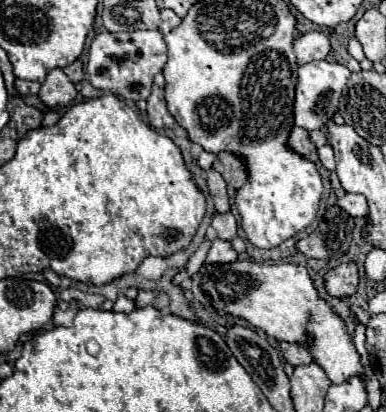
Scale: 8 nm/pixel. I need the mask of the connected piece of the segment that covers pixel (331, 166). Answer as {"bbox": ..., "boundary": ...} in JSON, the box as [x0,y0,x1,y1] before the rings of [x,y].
{"bbox":[317,144,335,170],"boundary":[[[325,144],[325,146],[321,146],[317,152],[319,152],[319,160],[321,160],[321,164],[323,164],[327,170],[335,170],[335,158],[333,158],[333,150],[331,150],[331,146]]]}

